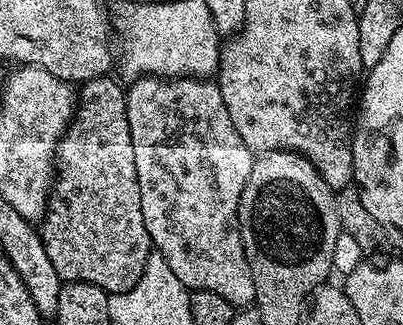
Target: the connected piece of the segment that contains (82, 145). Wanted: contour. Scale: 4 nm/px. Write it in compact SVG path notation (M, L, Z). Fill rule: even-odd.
M112 76L91 78L79 87L72 125L56 146L54 189L38 229L46 256L50 256L50 264L54 264L54 272L58 272L61 283L94 284L107 290L109 295L134 288L146 268L146 260L154 253L142 220L142 196L138 188L138 172L134 168L134 140L126 116L126 90Z

